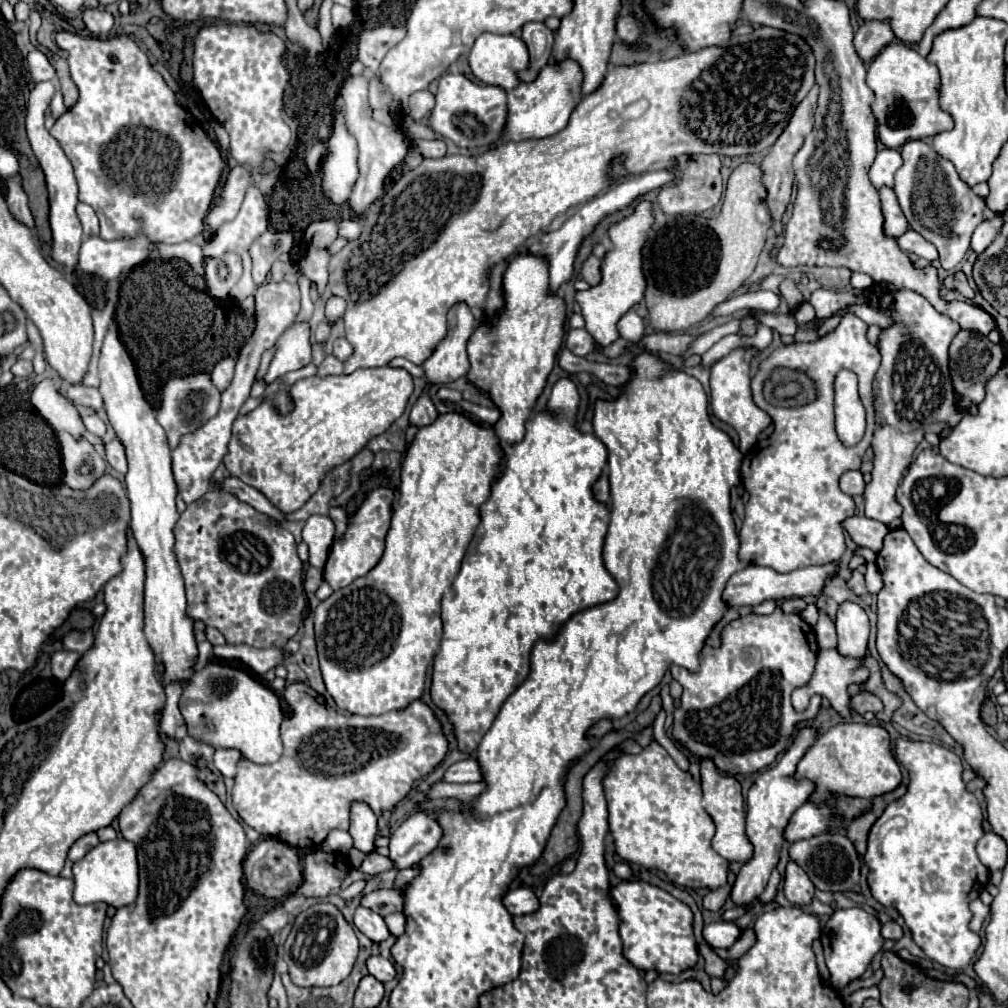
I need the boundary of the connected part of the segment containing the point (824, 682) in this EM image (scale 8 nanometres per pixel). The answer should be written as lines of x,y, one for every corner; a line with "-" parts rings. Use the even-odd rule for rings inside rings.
831,648
831,650
819,650
819,654
817,654
817,670
815,670
813,678
811,678
805,686
801,686
801,688
797,688
797,690
793,692
791,704
793,704
795,712
803,712
803,710
807,708
807,704
809,704
809,698
811,698
813,694
821,694
821,696
825,696
825,698
829,700
831,708
833,708
841,718
849,720
853,710
851,710
851,696
849,696
849,690
847,690
847,688
849,688
851,682
863,682
863,680
867,680
867,676
869,676
869,672
861,666
861,660
843,658
835,648

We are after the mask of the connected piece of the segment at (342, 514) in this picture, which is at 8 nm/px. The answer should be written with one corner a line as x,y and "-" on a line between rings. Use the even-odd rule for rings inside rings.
332,506
329,510
329,516
335,523
334,540
341,537
347,527
347,512
343,507

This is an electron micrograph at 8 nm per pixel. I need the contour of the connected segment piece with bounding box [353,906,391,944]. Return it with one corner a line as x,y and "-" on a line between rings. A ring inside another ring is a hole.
359,906
357,910
355,910
355,916
353,916
353,922
355,922
355,926
367,936
367,938
371,938
373,942
383,942
383,940
387,940
391,934
389,934
389,928
387,928
387,924
385,924
385,920
383,920
383,916
379,916
377,912
373,912
373,910
369,910
369,908
363,908
363,906

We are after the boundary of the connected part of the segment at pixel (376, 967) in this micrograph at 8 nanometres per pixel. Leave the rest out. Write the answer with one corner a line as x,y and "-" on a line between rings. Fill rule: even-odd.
371,956
367,960
367,968
369,968
369,974
373,974
381,982
389,982
397,974
395,966
391,964
391,960
385,960
383,956

